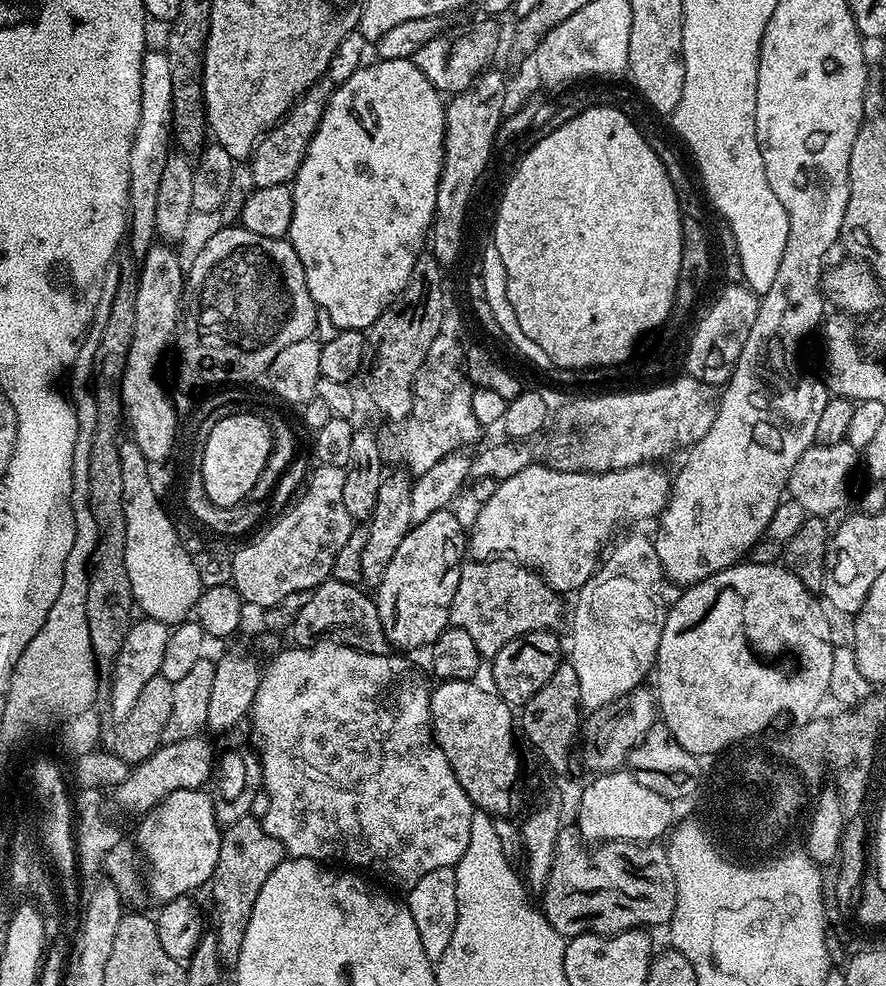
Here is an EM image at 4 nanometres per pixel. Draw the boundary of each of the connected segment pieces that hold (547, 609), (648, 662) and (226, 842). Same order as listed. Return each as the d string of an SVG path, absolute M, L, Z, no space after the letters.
M511 558L473 559L460 565L458 590L454 590L454 602L450 606L448 618L451 627L461 628L470 634L481 657L491 658L498 654L498 650L502 650L502 646L506 646L506 642L522 634L555 629L555 624L560 620L560 600L561 597L538 573L523 568Z
M640 534L624 539L601 564L590 579L575 595L570 632L570 656L568 662L574 666L578 676L581 705L589 711L609 707L641 687L645 678L653 671L656 663L658 642L665 628L668 604L662 592L664 575L655 543Z
M249 814L223 829L218 850L218 862L210 881L212 900L216 903L216 945L220 963L235 966L242 954L242 941L246 938L246 926L250 926L250 914L254 914L254 902L266 886L266 878L274 874L276 867L286 858L282 842L270 838L259 819Z

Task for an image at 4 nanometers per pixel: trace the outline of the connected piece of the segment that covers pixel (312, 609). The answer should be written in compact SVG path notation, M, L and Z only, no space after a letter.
M333 578L323 580L320 585L307 593L306 599L300 605L290 629L290 636L296 639L293 641L300 646L311 646L317 643L318 638L327 637L324 636L327 632L344 632L343 639L351 647L361 650L383 649L386 641L375 599L369 593L367 596L360 588L363 587Z

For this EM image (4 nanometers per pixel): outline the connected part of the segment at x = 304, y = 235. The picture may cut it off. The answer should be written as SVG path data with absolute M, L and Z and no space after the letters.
M377 59L376 64L365 63L346 82L342 82L333 91L330 102L322 114L322 122L314 134L308 147L302 166L296 171L296 179L291 185L294 194L294 218L290 222L290 230L286 237L298 258L302 262L302 270L306 274L306 286L310 290L310 298L315 302L321 313L328 315L333 329L343 330L355 328L367 330L372 323L385 312L393 300L412 280L412 271L416 269L418 254L425 251L426 241L430 236L432 221L436 218L436 195L440 189L440 177L444 170L444 113L446 100L442 93L433 86L418 70L411 59L386 61Z

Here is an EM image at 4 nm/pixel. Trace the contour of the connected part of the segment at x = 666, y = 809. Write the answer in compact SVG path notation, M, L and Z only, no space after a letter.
M617 770L597 775L588 789L581 791L578 813L578 831L585 841L607 842L609 840L634 840L656 842L659 836L673 827L673 805L662 794L654 794L632 777L631 771Z

